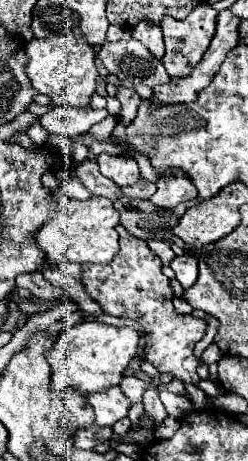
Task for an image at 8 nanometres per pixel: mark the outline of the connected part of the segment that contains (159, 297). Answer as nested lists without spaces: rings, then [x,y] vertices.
[[[117,224],[119,232],[119,252],[113,262],[105,266],[81,264],[81,282],[87,294],[111,316],[131,318],[139,322],[145,330],[145,362],[153,364],[161,374],[171,374],[175,380],[197,384],[197,366],[199,358],[193,356],[195,344],[203,338],[207,330],[207,322],[203,318],[195,318],[191,314],[177,314],[173,308],[173,290],[169,286],[169,278],[161,272],[161,260],[155,256],[145,240],[129,234],[121,224]]]

